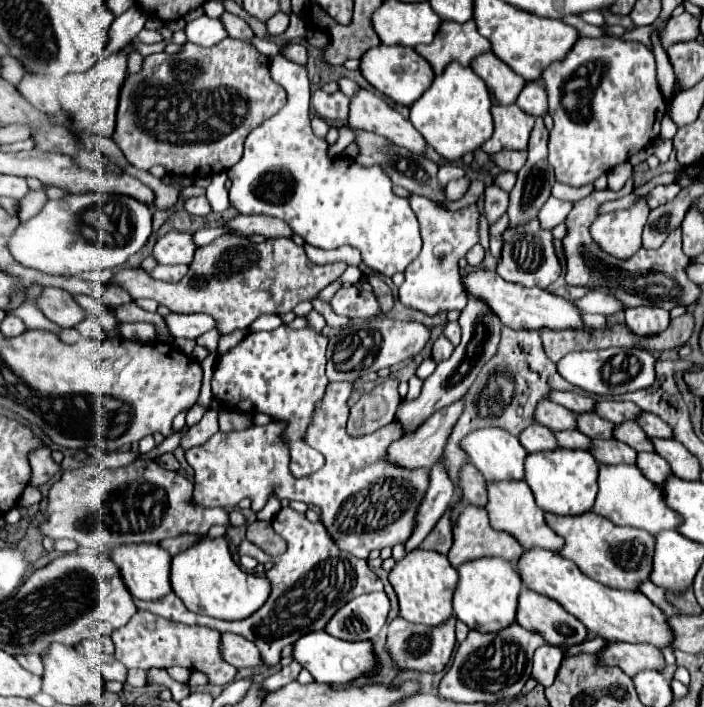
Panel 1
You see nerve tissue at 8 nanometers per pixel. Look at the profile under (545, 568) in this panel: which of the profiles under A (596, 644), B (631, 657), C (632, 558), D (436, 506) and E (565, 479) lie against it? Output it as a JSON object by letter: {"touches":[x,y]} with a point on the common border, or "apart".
{"A":{"touches":[599,636]},"B":{"touches":[636,643]},"C":{"touches":[593,578]},"D":"apart","E":"apart"}

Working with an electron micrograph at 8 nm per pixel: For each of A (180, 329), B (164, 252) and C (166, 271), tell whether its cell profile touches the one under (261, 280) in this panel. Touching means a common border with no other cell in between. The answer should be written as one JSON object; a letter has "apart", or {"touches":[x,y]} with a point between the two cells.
{"A":{"touches":[197,313]},"B":{"touches":[193,255]},"C":{"touches":[166,280]}}

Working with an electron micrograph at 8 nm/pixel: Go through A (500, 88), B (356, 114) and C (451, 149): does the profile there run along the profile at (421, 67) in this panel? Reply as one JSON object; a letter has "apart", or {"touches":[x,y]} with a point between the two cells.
{"A":"apart","B":{"touches":[383,95]},"C":{"touches":[424,92]}}

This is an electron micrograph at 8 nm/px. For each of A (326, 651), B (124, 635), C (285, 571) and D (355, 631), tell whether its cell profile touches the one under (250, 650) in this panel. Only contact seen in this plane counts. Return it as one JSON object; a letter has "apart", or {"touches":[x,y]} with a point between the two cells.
{"A":"apart","B":{"touches":[223,655]},"C":{"touches":[247,640]},"D":"apart"}

